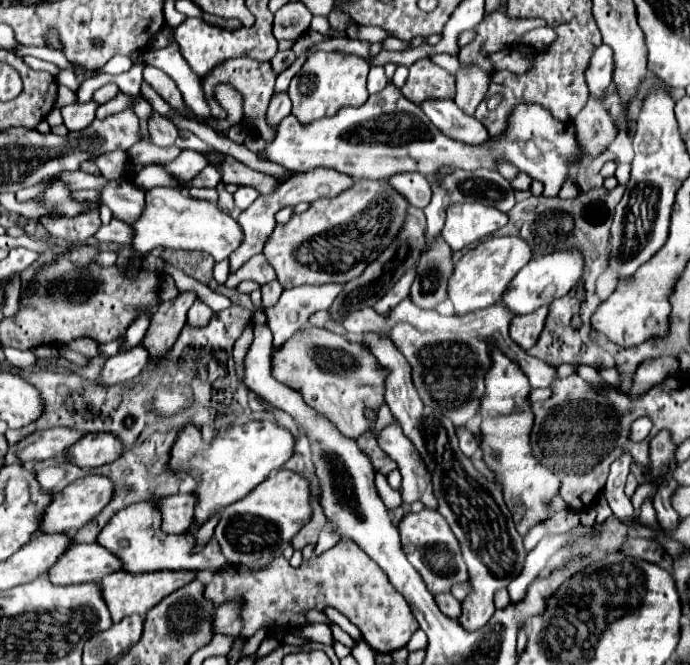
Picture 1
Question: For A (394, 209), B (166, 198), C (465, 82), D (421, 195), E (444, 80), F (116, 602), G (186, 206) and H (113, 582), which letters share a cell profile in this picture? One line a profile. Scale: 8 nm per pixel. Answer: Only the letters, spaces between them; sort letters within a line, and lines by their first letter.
A
B G
C
D
E
F H

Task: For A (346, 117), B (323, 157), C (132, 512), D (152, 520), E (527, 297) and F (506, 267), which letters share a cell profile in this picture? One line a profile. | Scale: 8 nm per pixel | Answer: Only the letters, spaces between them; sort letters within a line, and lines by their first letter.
A B
C D
E
F

